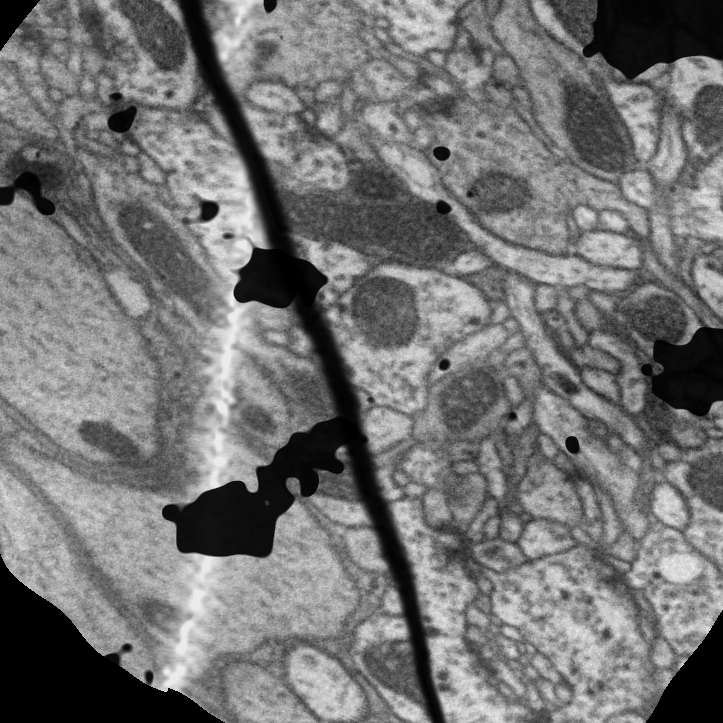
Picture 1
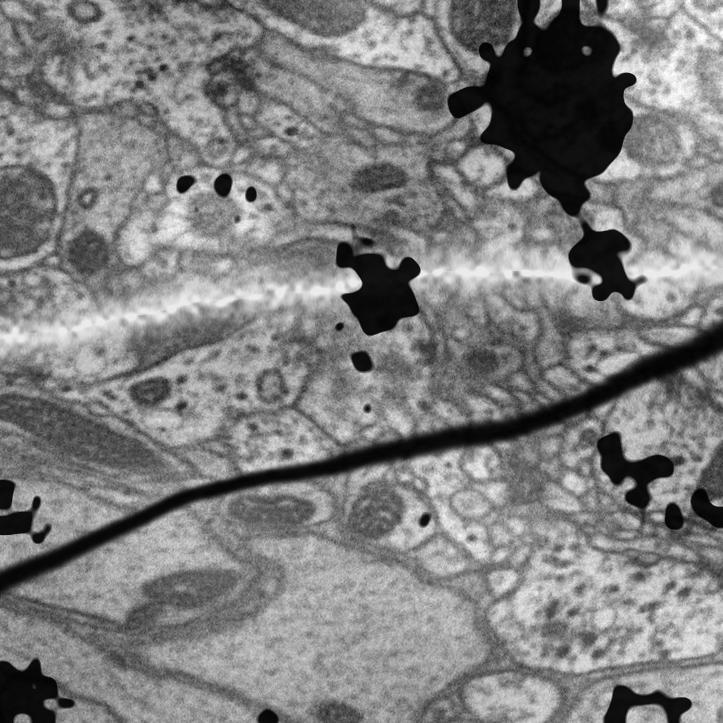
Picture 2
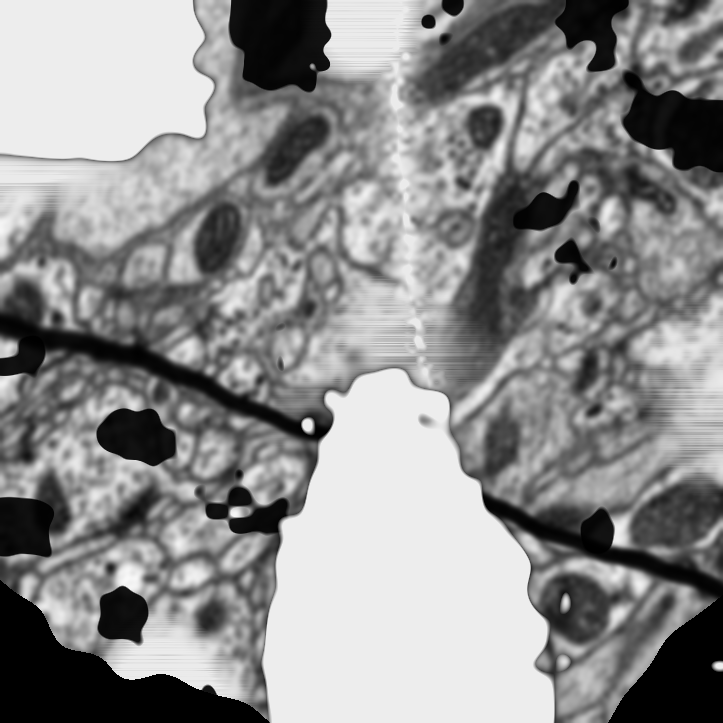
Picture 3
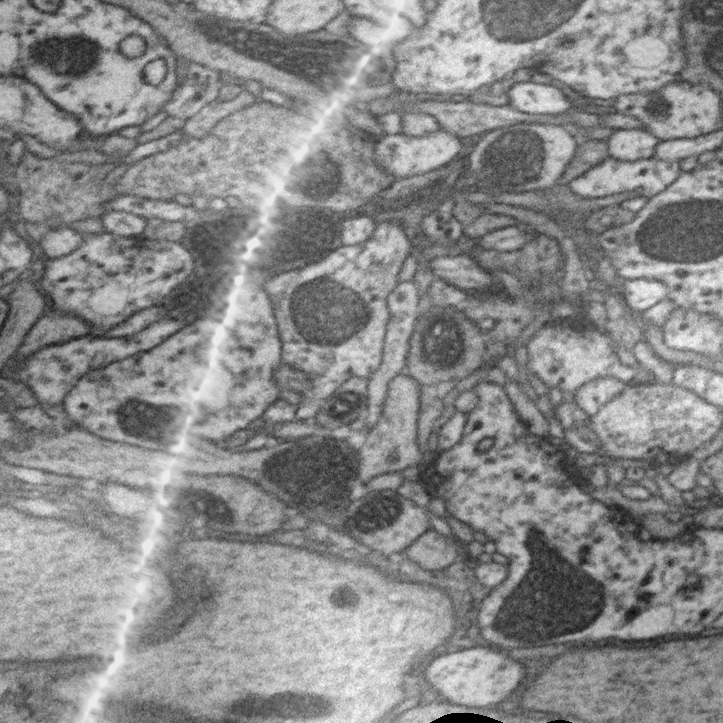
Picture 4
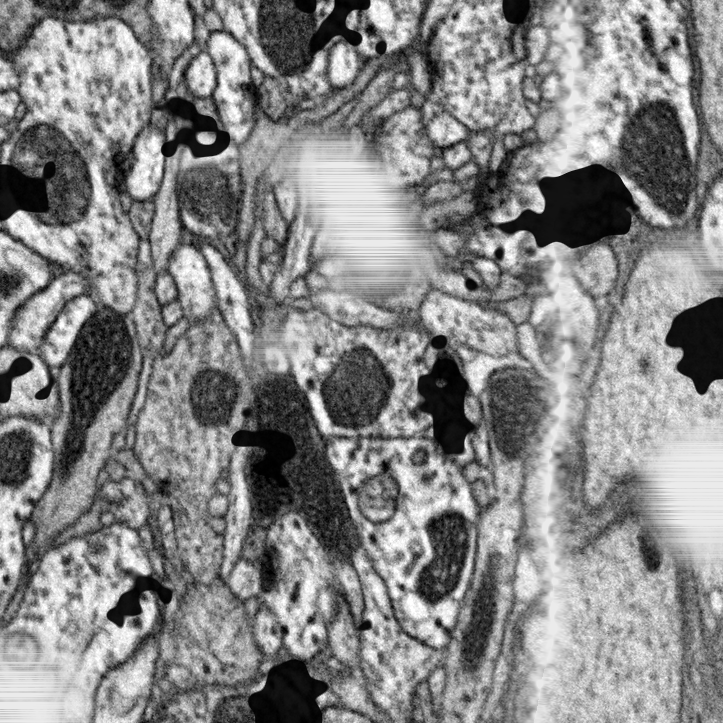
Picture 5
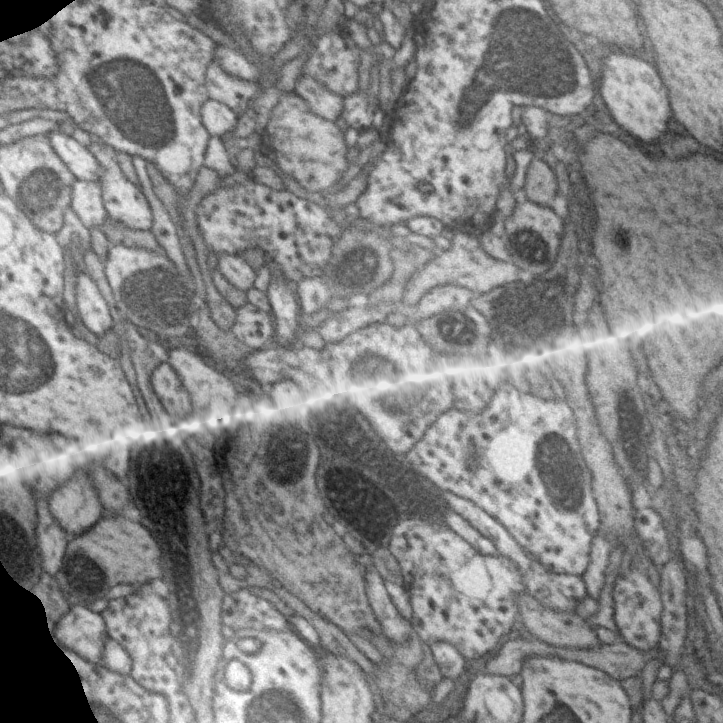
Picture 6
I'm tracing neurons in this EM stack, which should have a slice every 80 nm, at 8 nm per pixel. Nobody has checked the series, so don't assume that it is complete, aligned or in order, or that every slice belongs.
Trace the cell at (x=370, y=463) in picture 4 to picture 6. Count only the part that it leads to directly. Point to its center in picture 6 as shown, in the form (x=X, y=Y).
(x=467, y=263)

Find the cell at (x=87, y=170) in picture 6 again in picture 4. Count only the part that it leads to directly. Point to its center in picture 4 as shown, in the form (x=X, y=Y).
(x=674, y=150)

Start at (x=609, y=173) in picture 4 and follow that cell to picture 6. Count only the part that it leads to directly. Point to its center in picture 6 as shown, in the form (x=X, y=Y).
(x=125, y=204)

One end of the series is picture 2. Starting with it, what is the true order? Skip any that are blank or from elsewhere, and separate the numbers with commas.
2, 3, 1, 5, 4, 6

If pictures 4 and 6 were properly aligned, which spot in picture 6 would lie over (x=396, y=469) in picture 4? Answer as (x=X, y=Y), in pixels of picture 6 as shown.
(x=481, y=252)

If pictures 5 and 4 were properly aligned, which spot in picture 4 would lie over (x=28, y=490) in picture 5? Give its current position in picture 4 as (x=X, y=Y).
(x=212, y=0)

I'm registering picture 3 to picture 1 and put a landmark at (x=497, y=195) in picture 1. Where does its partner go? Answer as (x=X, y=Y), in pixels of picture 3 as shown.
(x=500, y=423)

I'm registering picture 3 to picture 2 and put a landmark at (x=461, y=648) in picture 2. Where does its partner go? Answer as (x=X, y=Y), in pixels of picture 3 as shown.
(x=66, y=228)

